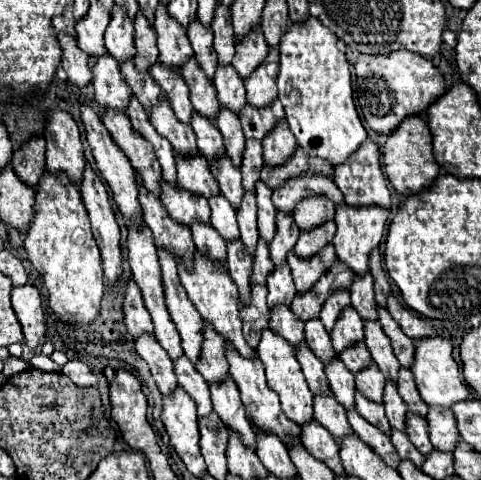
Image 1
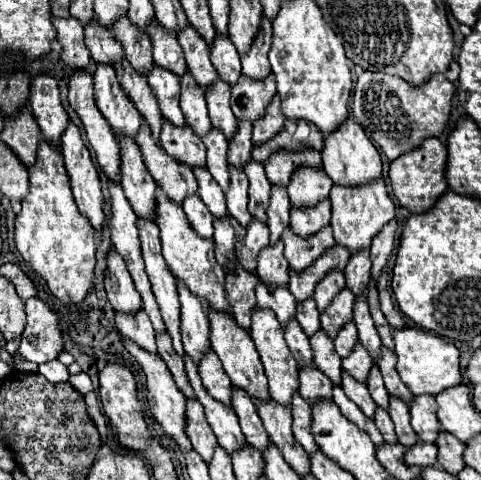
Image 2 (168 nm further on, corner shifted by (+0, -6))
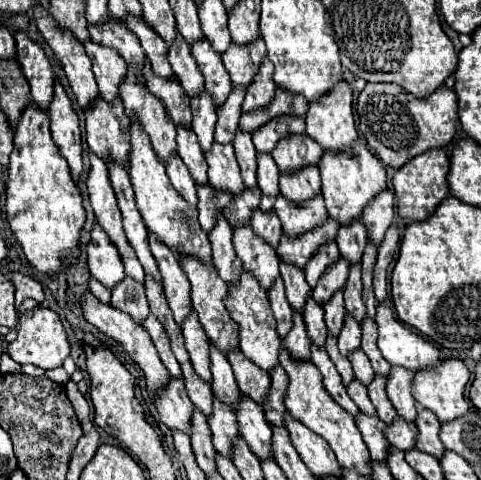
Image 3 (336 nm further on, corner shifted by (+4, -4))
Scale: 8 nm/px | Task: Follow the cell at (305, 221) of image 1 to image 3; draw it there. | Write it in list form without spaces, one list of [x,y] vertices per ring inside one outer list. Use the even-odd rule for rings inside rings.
[[[299,135],[283,139],[273,151],[273,159],[283,175],[293,175],[303,167],[319,165],[321,155],[323,151],[319,149],[319,145],[315,145],[311,137],[299,137]]]

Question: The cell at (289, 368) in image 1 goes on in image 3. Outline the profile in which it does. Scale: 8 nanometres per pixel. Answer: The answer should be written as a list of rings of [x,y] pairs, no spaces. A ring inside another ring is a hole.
[[[243,271],[241,281],[237,285],[229,287],[227,309],[231,311],[231,317],[241,325],[241,333],[239,333],[241,343],[239,343],[239,347],[245,353],[245,357],[255,361],[255,365],[259,365],[259,369],[263,369],[265,373],[271,373],[271,369],[275,365],[279,365],[281,337],[277,335],[275,319],[271,317],[271,307],[269,307],[269,301],[267,301],[267,293],[259,287],[257,279],[251,273]]]

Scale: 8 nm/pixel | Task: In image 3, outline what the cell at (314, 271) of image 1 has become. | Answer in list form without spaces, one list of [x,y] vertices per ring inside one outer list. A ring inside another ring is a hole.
[[[283,197],[275,201],[275,213],[281,219],[283,233],[287,237],[299,237],[303,233],[315,231],[323,221],[327,221],[327,209],[323,205],[323,197],[315,197],[305,205],[293,205]]]

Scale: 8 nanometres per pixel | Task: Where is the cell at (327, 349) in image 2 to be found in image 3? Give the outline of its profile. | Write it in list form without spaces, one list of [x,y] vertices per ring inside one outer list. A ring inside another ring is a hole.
[[[313,299],[307,301],[305,311],[303,311],[303,321],[307,327],[307,335],[311,337],[311,343],[319,349],[325,347],[325,339],[327,339],[327,327],[325,327],[325,319],[323,319],[323,309],[319,305],[315,305]]]

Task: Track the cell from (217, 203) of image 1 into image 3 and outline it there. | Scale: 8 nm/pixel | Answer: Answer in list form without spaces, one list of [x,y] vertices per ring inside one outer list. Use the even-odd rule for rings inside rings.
[[[185,127],[177,129],[177,145],[179,145],[179,157],[187,165],[193,181],[197,185],[207,185],[207,161],[203,157],[203,151],[197,143],[197,137],[193,131],[187,131]]]

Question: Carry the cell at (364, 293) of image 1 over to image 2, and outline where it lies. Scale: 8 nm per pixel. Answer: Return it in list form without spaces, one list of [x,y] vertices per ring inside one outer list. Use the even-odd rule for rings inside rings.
[[[369,249],[357,251],[351,255],[347,267],[345,267],[345,277],[347,277],[347,287],[355,293],[367,293],[367,283],[371,279],[371,259],[369,259]]]

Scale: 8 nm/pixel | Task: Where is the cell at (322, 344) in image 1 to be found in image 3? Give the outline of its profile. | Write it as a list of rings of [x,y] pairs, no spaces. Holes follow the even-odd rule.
[[[281,263],[281,277],[285,281],[285,291],[287,291],[287,301],[291,305],[293,311],[297,313],[303,313],[303,303],[307,301],[307,297],[311,295],[311,287],[309,283],[305,281],[305,273],[297,267],[291,267],[291,265],[285,265]]]

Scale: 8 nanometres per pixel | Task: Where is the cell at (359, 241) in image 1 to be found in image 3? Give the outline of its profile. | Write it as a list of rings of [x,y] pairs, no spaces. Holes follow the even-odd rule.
[[[359,139],[353,145],[353,149],[349,149],[347,153],[339,153],[339,155],[323,153],[321,163],[319,163],[319,171],[321,171],[321,193],[325,199],[327,213],[339,225],[349,225],[355,219],[359,219],[363,215],[365,205],[369,205],[387,187],[385,167],[367,149],[363,139]]]

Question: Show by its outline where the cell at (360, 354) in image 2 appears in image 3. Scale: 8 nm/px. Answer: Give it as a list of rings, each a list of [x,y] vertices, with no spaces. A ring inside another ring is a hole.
[[[347,315],[343,333],[339,335],[339,351],[343,357],[349,357],[355,349],[359,349],[359,345],[361,345],[361,327],[357,321],[353,321],[353,317]]]

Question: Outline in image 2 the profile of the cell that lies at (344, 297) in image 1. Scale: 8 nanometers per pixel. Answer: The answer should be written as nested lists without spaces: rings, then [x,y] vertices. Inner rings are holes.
[[[341,269],[329,271],[317,285],[315,285],[315,293],[313,299],[317,301],[319,311],[323,311],[323,307],[327,307],[327,303],[331,303],[331,299],[345,287],[345,275]]]

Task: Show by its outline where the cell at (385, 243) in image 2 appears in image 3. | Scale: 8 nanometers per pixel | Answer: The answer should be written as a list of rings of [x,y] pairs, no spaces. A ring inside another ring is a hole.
[[[383,191],[383,195],[379,193],[379,197],[375,197],[367,209],[363,211],[363,223],[367,227],[367,237],[371,243],[375,243],[377,247],[381,245],[387,229],[391,227],[395,217],[395,209],[393,209],[393,195],[391,191]]]

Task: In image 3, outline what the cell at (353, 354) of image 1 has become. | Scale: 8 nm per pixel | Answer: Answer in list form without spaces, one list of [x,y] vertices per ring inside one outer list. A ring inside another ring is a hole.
[[[337,291],[325,307],[325,323],[327,323],[327,329],[331,335],[339,337],[339,333],[343,329],[345,315],[347,315],[347,311],[343,305],[343,291]]]

